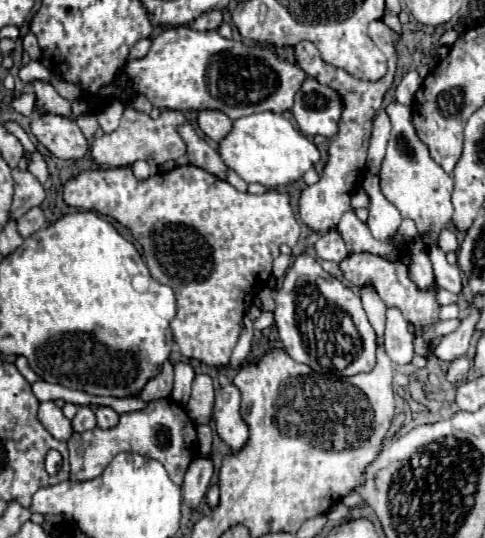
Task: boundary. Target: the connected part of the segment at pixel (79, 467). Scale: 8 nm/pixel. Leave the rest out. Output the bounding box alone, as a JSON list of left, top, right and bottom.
[68,398,196,484]

